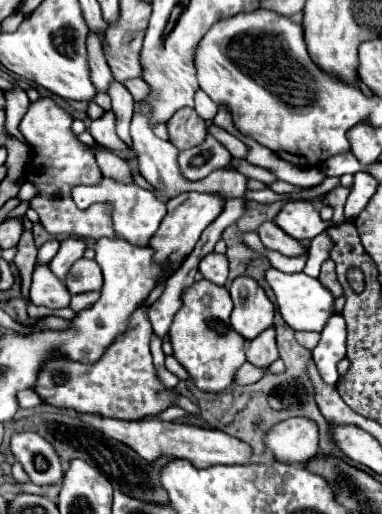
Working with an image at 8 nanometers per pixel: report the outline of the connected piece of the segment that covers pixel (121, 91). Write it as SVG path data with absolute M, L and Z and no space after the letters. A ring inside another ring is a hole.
M113 79L113 83L109 85L107 95L111 97L113 103L113 111L117 115L117 135L121 141L125 141L127 145L131 145L131 137L129 137L129 123L133 119L133 97L127 91L125 85L121 85L119 81Z

